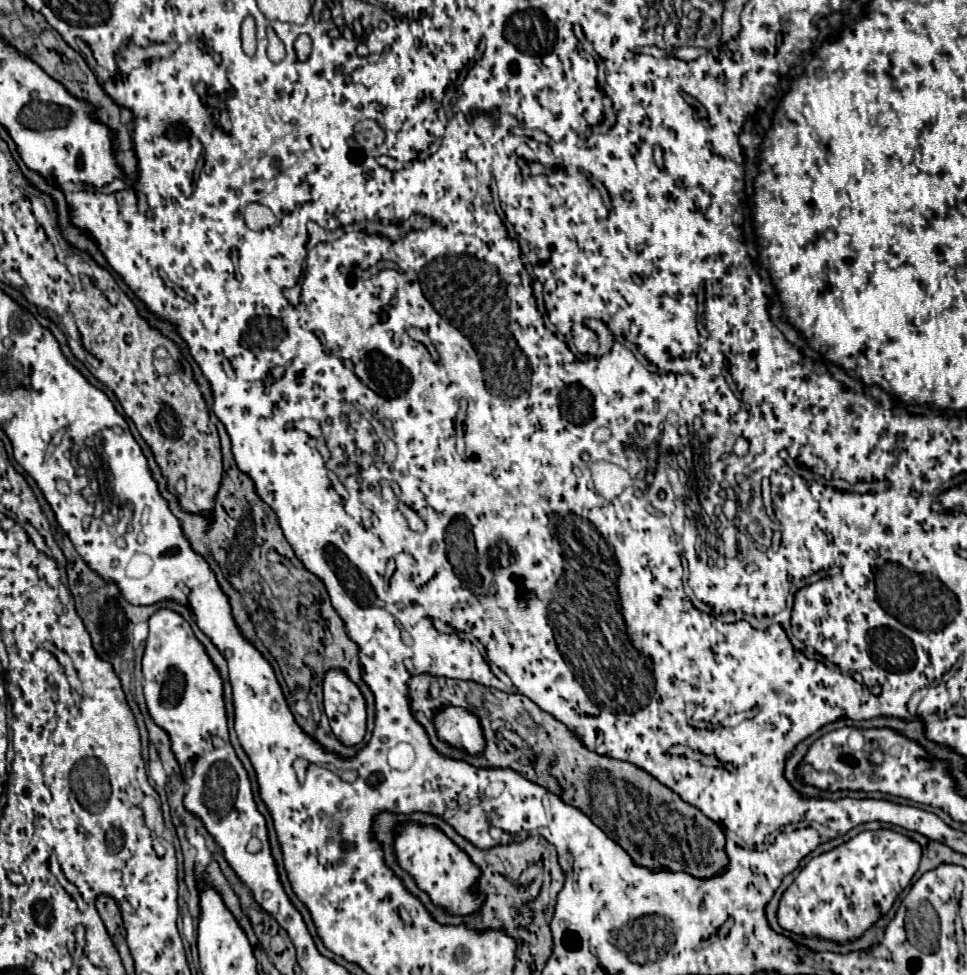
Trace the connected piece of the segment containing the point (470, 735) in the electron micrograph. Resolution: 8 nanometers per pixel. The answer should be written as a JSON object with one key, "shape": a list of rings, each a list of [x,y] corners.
{"shape":[[[444,706],[440,714],[436,714],[436,732],[442,740],[468,750],[470,754],[484,750],[484,738],[480,734],[478,718],[474,714],[468,714],[468,710]]]}

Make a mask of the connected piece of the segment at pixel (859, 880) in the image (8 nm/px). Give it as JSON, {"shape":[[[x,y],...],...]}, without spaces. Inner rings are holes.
{"shape":[[[880,828],[864,830],[852,840],[812,858],[782,894],[778,922],[784,930],[848,942],[862,936],[882,914],[890,910],[898,894],[918,870],[922,848],[912,838]]]}

